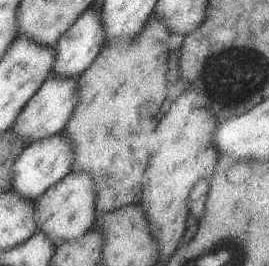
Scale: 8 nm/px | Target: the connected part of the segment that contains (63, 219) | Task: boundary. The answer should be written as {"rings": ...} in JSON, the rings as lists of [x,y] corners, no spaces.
{"rings":[[[68,173],[59,183],[52,185],[33,206],[37,230],[50,237],[54,247],[70,243],[86,235],[98,219],[96,211],[96,189],[94,179],[88,173]]]}

